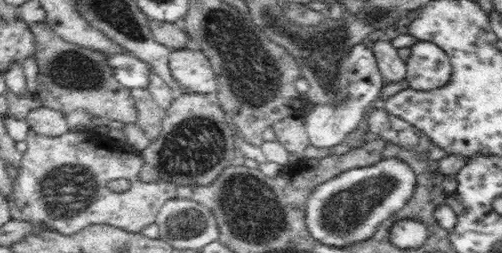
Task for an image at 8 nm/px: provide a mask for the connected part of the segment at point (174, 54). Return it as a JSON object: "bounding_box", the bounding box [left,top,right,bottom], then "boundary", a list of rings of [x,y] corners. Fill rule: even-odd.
{"bounding_box":[169,46,219,95],"boundary":[[[195,46],[172,50],[169,56],[169,68],[172,78],[182,88],[199,94],[213,95],[217,92],[219,84],[211,63]]]}

